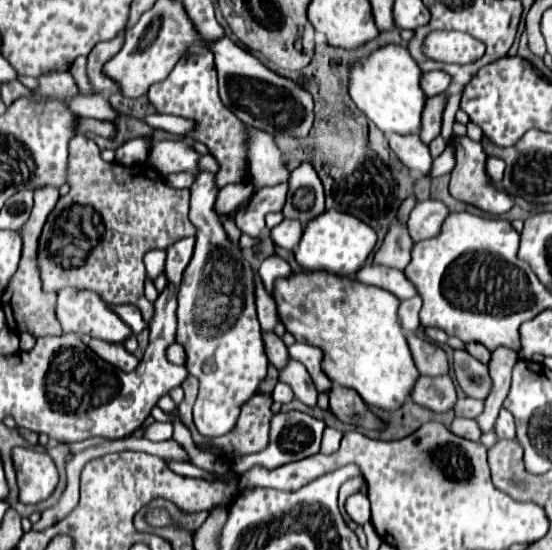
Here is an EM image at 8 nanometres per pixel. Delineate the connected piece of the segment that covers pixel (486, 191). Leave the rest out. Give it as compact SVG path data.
M454 136L450 140L450 146L452 146L454 158L456 158L456 166L450 172L450 176L452 176L450 196L464 202L464 204L472 204L472 206L476 206L476 208L480 208L488 214L494 214L494 216L500 216L500 214L508 212L514 206L514 202L508 194L496 190L492 186L492 182L488 180L488 176L486 176L486 154L484 154L480 142L470 140L468 136Z

